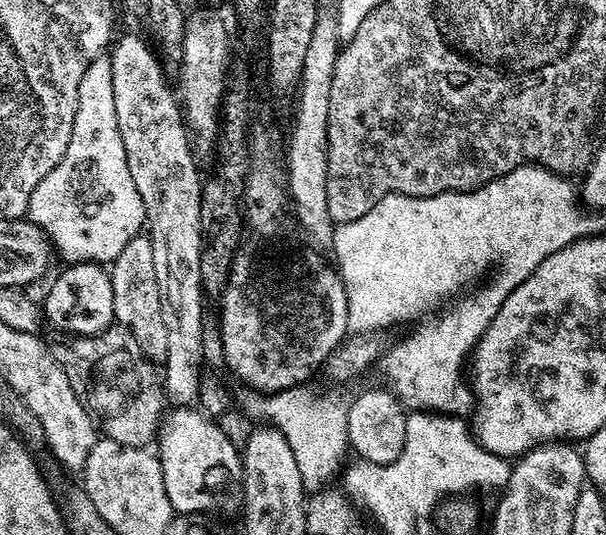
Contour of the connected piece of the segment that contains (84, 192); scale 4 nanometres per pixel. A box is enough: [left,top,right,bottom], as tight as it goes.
[26,55,146,263]

